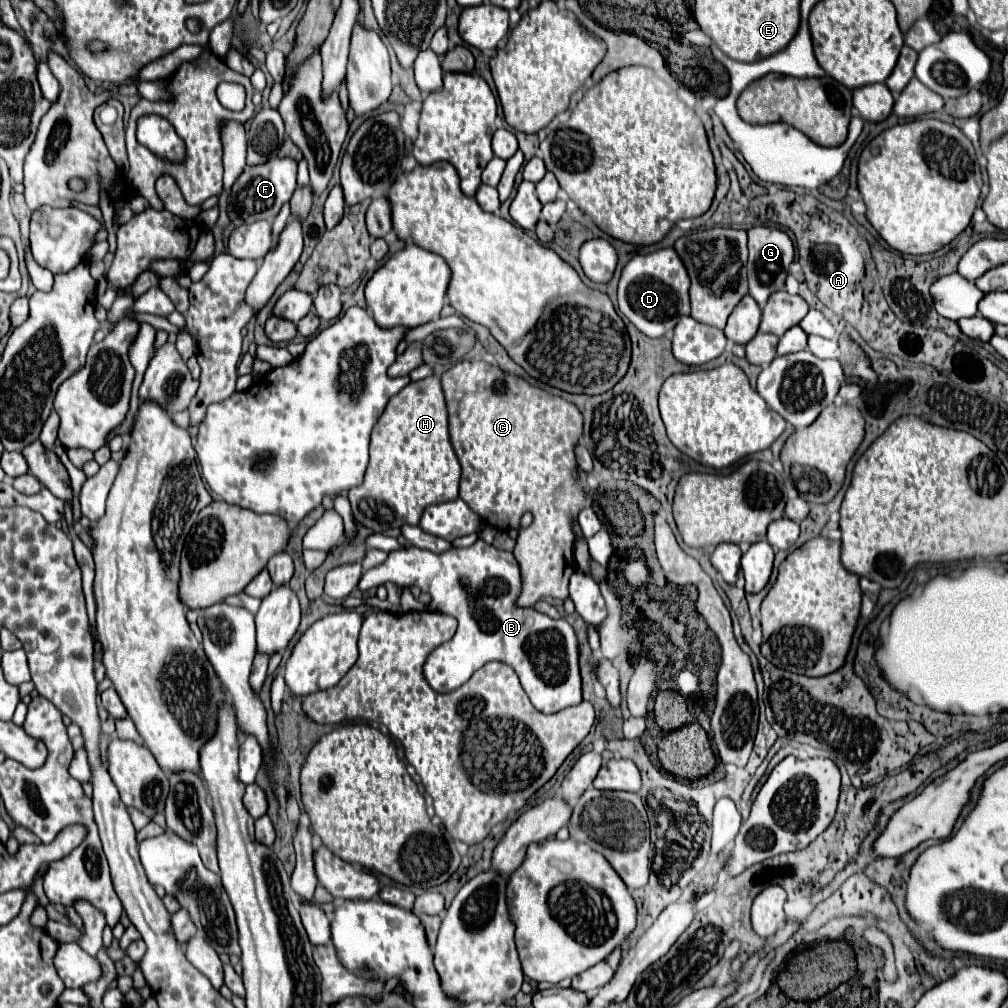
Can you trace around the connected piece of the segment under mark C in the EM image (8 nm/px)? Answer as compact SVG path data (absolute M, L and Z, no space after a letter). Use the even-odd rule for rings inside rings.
M460 361L442 375L450 417L450 439L462 465L460 499L466 501L486 523L498 529L516 529L518 541L514 557L522 569L522 595L518 605L534 607L542 597L568 597L568 581L576 571L572 557L574 529L572 523L580 509L592 505L586 485L586 473L576 463L576 445L582 437L584 417L580 409L556 395L532 387L526 379L502 371L486 361ZM530 511L534 521L530 527L520 527L522 515Z

